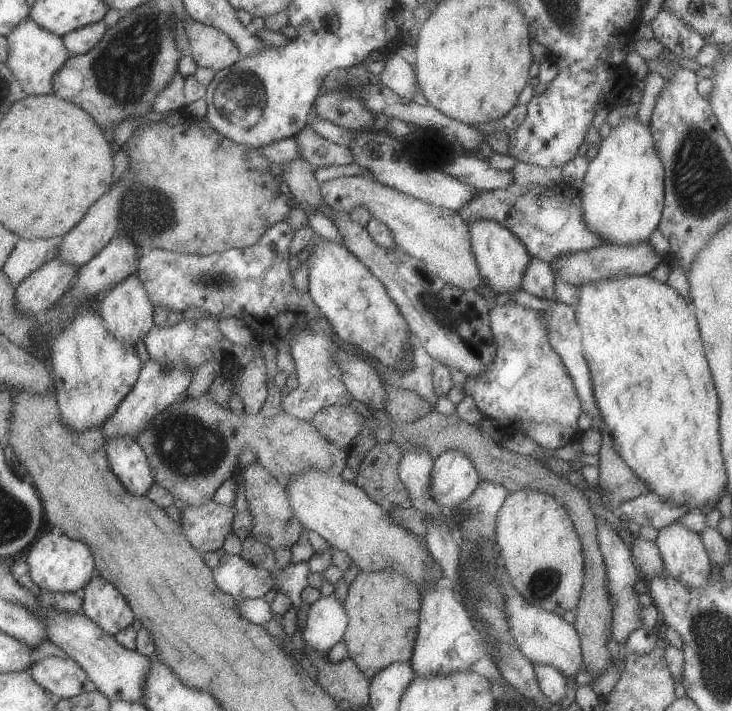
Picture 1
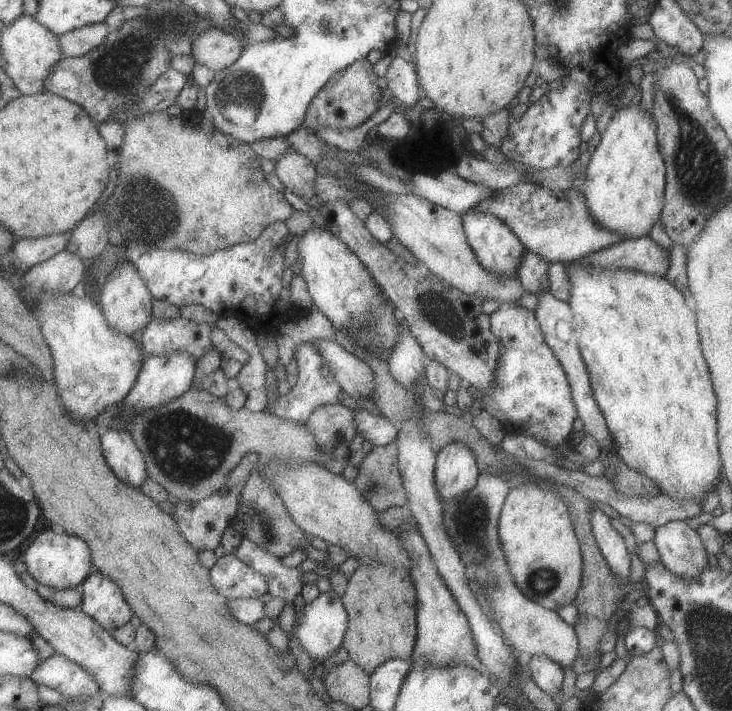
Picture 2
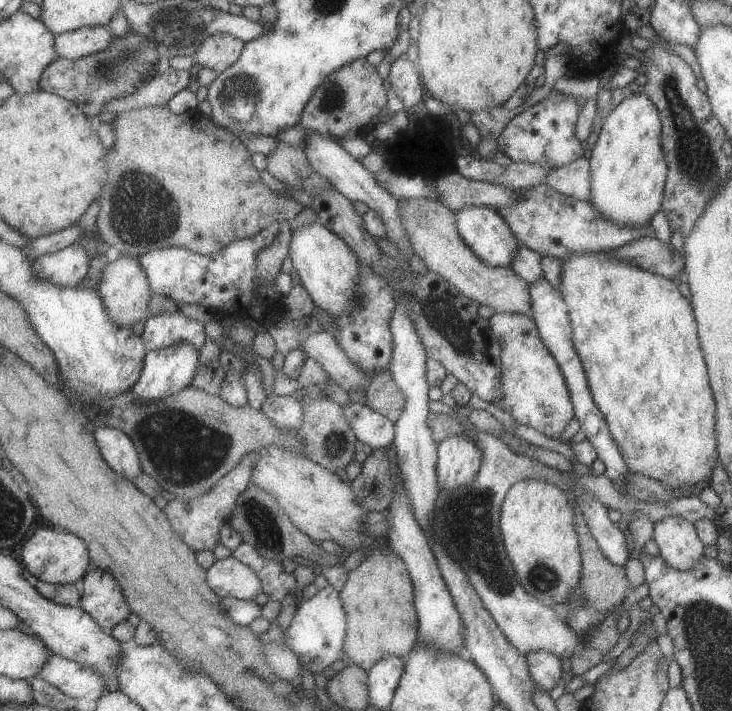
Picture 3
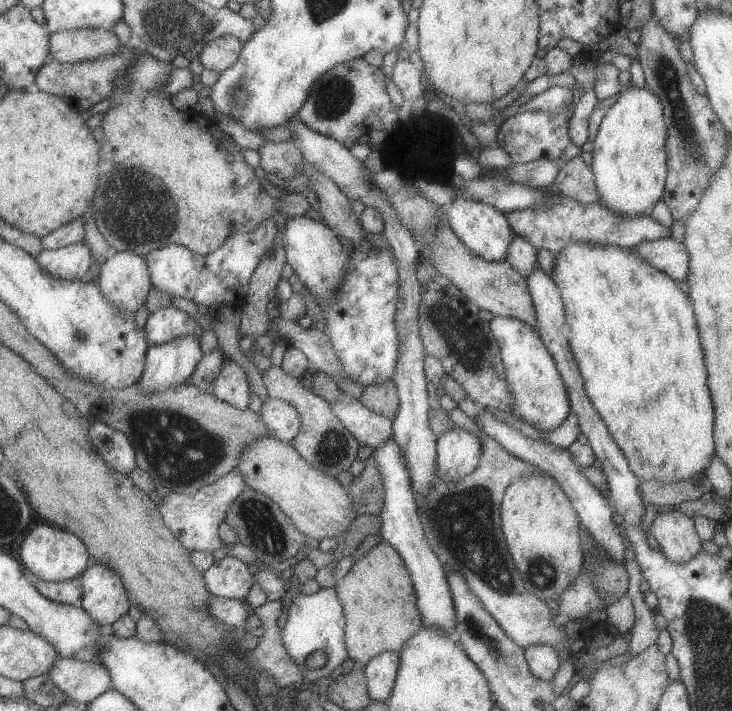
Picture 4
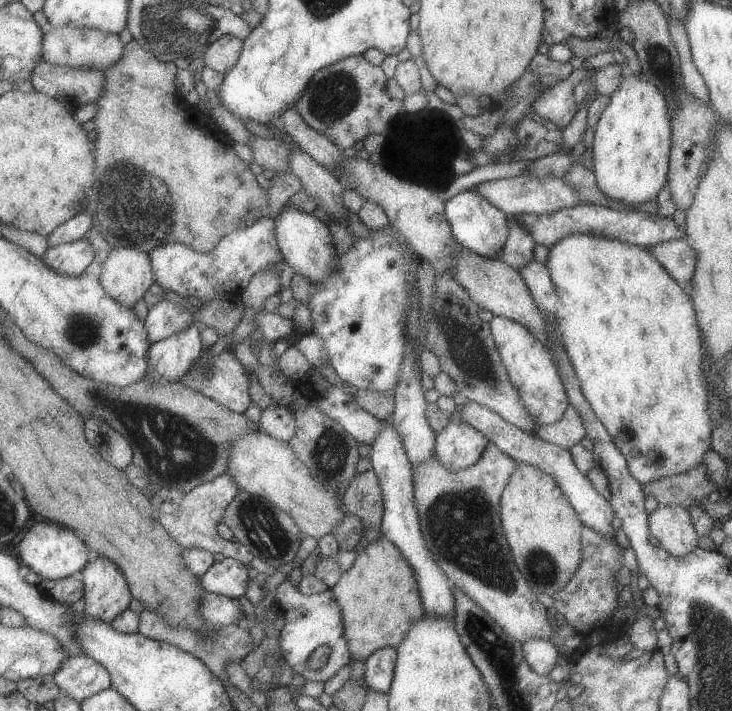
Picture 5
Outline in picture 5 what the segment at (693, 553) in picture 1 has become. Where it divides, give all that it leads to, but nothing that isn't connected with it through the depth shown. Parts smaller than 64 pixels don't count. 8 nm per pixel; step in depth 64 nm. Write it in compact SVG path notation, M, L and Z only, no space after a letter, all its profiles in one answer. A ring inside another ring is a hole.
M659 506L649 514L649 530L661 548L675 558L687 556L697 548L699 534L695 532L691 514L681 506Z

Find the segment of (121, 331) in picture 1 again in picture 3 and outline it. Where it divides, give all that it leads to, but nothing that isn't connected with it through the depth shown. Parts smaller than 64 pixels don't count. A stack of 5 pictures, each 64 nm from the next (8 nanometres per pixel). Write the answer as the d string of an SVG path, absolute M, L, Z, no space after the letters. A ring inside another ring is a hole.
M119 256L115 262L105 264L103 266L103 276L101 276L101 284L97 288L101 302L105 306L105 310L109 312L109 318L117 324L117 328L133 328L135 322L143 322L147 320L147 312L149 312L149 300L151 300L151 288L147 282L145 272L141 270L139 262L127 256Z

